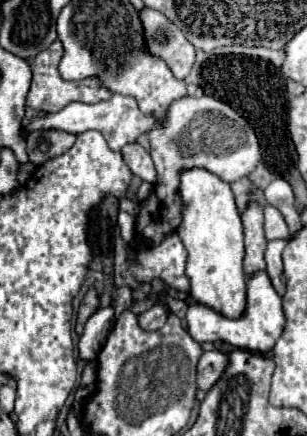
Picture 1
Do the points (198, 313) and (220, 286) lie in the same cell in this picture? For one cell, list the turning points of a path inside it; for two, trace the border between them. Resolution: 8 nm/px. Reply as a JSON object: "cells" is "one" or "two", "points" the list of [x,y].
{"cells":"two","points":[[190,300],[205,304],[205,306],[213,308],[213,310],[227,318],[239,318],[239,316],[243,315],[246,306],[246,275]]}

